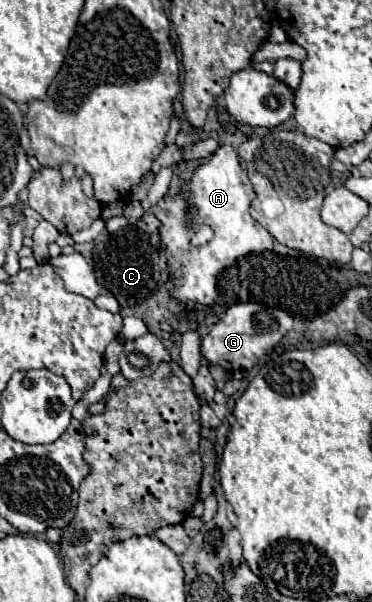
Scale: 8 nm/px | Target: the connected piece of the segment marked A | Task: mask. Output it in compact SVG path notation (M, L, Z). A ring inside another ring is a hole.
M219 146L217 152L213 156L209 156L207 160L209 162L201 164L193 172L189 194L193 196L193 202L197 206L199 226L209 224L215 230L215 238L209 244L205 244L201 248L195 248L189 244L189 240L193 236L193 228L183 226L185 196L181 196L181 194L177 194L175 198L163 196L151 208L151 212L161 222L161 242L165 244L167 262L171 266L171 278L175 282L173 294L187 308L195 308L195 304L211 306L217 298L217 276L225 268L229 268L237 258L273 248L271 234L249 214L249 204L255 198L255 192L251 188L247 172L239 164L237 152L231 146Z

